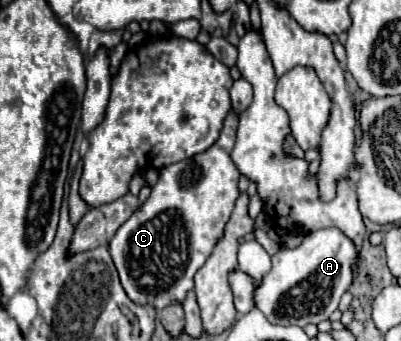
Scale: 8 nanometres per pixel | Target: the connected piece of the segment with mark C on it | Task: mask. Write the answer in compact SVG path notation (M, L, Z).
M234 110L228 112L222 126L220 138L208 150L160 170L150 198L110 240L110 254L120 282L126 294L138 304L150 304L162 310L166 304L174 304L174 300L182 302L186 292L194 288L194 272L206 262L214 244L222 238L222 228L240 192L240 172L230 158L238 128Z

